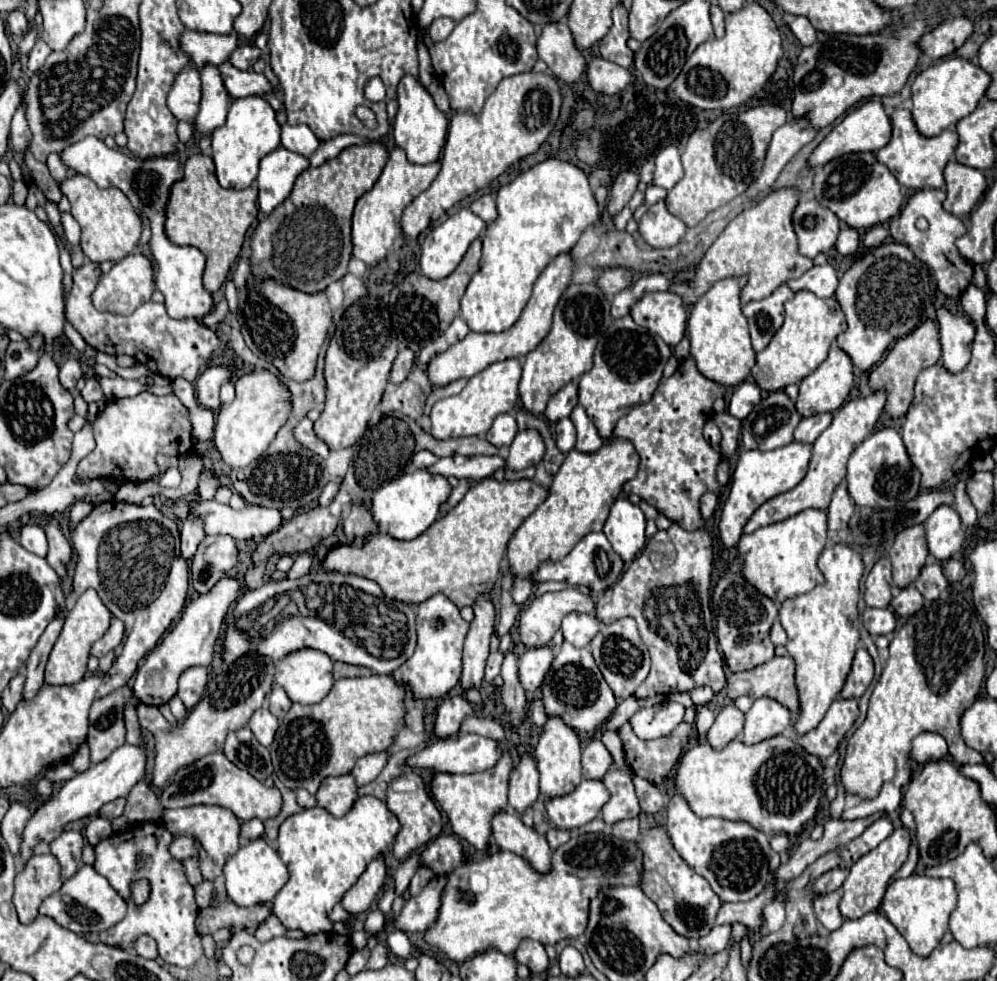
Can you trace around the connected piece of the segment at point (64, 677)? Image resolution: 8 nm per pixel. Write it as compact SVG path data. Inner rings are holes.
M86 589L74 603L74 607L68 611L62 633L58 641L54 643L54 649L50 653L48 665L46 665L46 683L48 685L68 685L68 683L78 683L84 673L86 673L86 661L92 643L96 643L106 629L110 627L112 613L106 609L102 599L98 597L96 589Z

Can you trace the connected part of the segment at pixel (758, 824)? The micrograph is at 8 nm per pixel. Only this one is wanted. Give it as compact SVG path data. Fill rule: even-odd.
M784 735L754 745L744 745L734 739L722 751L714 751L708 743L698 743L680 759L676 787L698 817L746 821L768 837L796 835L814 819L826 791L822 761Z

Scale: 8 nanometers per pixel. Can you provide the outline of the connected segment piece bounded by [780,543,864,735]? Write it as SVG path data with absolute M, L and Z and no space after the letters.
M836 543L826 547L818 559L818 567L824 575L824 585L784 601L780 607L780 621L788 633L788 653L796 661L796 685L800 691L800 717L794 725L796 733L802 735L814 729L830 703L840 695L840 689L850 673L856 645L860 641L858 623L858 599L860 579L864 563L858 551L848 543Z

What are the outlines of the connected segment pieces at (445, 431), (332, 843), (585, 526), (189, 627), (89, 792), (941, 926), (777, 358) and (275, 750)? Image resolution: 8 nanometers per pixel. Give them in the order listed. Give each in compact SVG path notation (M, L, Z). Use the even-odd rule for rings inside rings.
M506 359L500 363L488 365L478 375L470 377L466 387L452 397L440 399L434 403L430 421L432 421L432 435L436 439L450 439L450 437L464 437L464 435L486 435L492 421L500 413L510 413L518 405L518 381L520 381L522 365L518 359Z
M372 795L358 797L356 803L354 803L354 807L344 817L334 817L326 809L322 809L322 807L304 809L300 813L288 817L280 825L278 855L286 863L286 867L290 871L290 879L278 891L278 895L274 897L274 901L272 901L272 913L282 921L284 927L288 927L288 929L300 929L306 935L330 931L332 923L328 921L326 913L336 903L340 903L342 895L358 881L358 877L366 871L366 867L370 865L370 861L374 861L374 859L378 859L378 857L382 857L382 855L388 853L390 843L398 835L398 829L400 829L398 819L388 811L386 803L380 801L380 799L376 799L376 797L372 797Z
M612 437L594 453L580 453L572 449L560 471L554 475L550 495L538 509L518 527L508 543L508 561L514 577L528 575L546 559L562 559L570 549L586 537L586 533L602 531L610 505L616 501L622 485L636 477L640 457L630 439Z
M224 577L206 595L200 595L186 605L180 621L174 625L174 629L168 635L164 635L162 643L146 655L144 663L138 667L134 675L132 691L140 703L156 705L156 707L168 703L176 695L178 677L186 669L196 665L202 667L210 665L220 627L224 623L228 607L236 601L236 597L238 597L238 581L234 577Z
M124 743L122 747L118 747L106 761L98 763L98 765L90 765L90 769L86 769L84 773L72 777L70 781L66 781L60 787L60 793L54 793L28 821L26 829L24 829L24 843L22 843L22 861L26 863L32 857L32 847L44 839L44 841L52 841L62 833L62 827L66 823L72 823L76 819L82 817L90 817L96 815L98 809L104 803L110 803L118 797L126 797L130 793L130 789L144 779L146 775L146 763L148 763L148 753L144 747L140 745L128 745Z
M912 873L906 879L896 879L882 899L882 911L888 921L902 933L916 955L930 955L948 931L950 913L956 909L956 889L950 879L934 879Z
M798 291L794 293L792 301L786 301L784 309L784 325L772 337L770 345L756 355L756 365L752 369L754 381L768 393L780 391L792 383L800 383L806 375L810 375L826 359L832 341L846 329L844 313L834 297L822 299L814 297L810 291Z
M370 675L358 679L338 679L330 693L314 705L292 703L286 717L280 721L278 733L270 747L274 773L280 781L290 787L306 787L310 793L316 793L320 781L330 775L346 775L352 771L354 763L368 753L388 751L396 739L396 735L406 727L406 705L404 705L406 689L398 685L392 675Z

